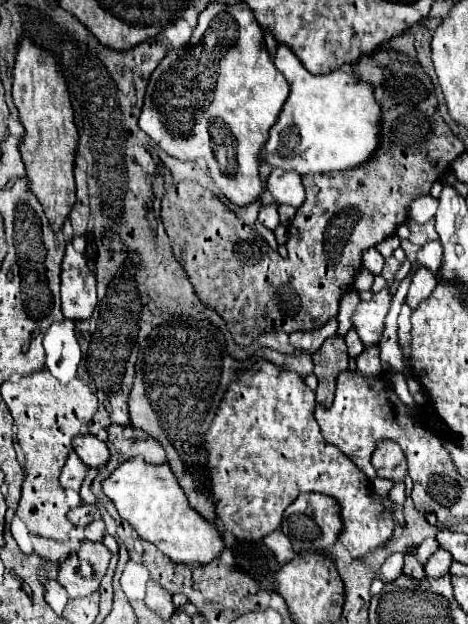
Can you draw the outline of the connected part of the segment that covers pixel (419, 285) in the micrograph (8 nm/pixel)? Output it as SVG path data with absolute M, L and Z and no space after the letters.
M417 267L415 275L411 277L409 293L407 293L407 299L405 299L409 303L409 307L411 309L417 309L417 305L433 293L435 285L437 285L437 275L431 273L425 267Z

